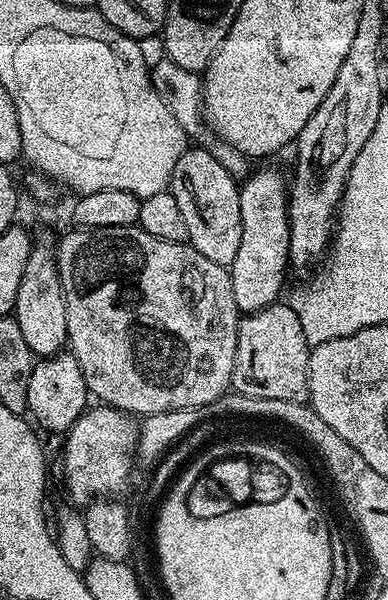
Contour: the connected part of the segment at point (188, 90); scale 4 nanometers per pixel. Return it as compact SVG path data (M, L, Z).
M169 59L159 62L159 66L150 68L149 77L155 86L155 94L159 94L159 98L163 98L163 103L167 105L167 110L171 110L171 114L175 114L175 122L179 122L179 126L183 126L186 137L196 147L209 152L211 158L215 158L215 162L219 162L219 166L223 166L223 170L227 170L227 174L231 174L234 180L238 182L248 180L251 175L250 157L235 150L235 146L218 140L205 120L205 94L202 77L191 70L183 70L183 66L178 66L176 62L171 62Z

